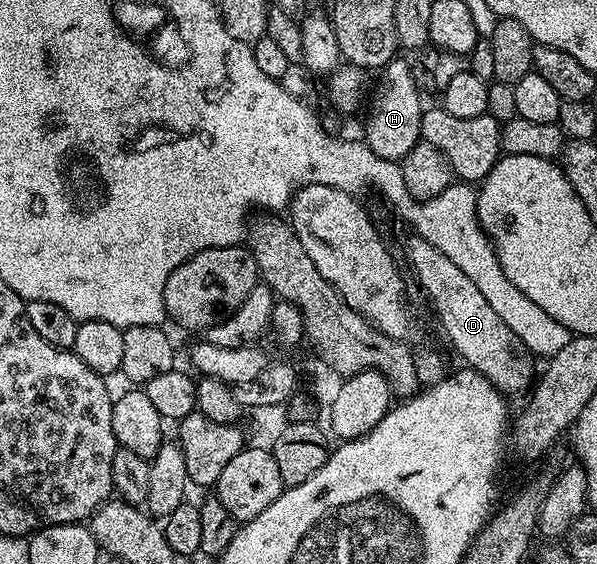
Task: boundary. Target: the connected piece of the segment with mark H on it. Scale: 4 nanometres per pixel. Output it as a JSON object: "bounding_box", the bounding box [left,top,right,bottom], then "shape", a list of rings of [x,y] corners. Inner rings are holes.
{"bounding_box":[364,58,424,162],"shape":[[[395,58],[382,68],[378,77],[366,118],[364,140],[378,156],[398,162],[421,139],[424,106],[420,104],[415,71],[406,61]]]}

